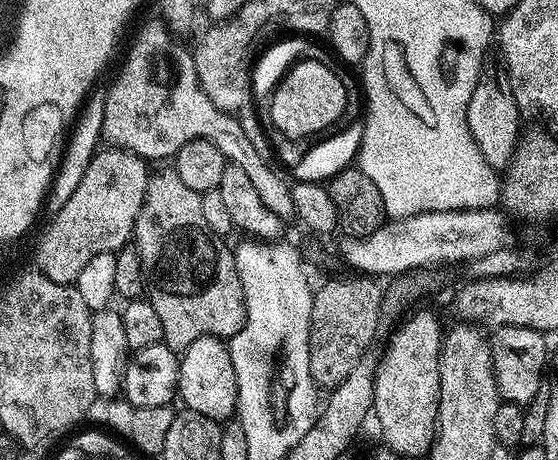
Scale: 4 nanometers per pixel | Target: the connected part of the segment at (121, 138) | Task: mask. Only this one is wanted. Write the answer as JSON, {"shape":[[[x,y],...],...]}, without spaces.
{"shape":[[[163,21],[148,22],[136,34],[124,67],[116,74],[112,87],[107,87],[104,99],[106,112],[102,116],[101,139],[109,147],[129,150],[145,160],[151,158],[175,159],[176,153],[187,142],[195,138],[205,138],[222,152],[231,165],[246,172],[246,180],[254,188],[258,200],[274,216],[282,220],[295,215],[292,188],[289,179],[284,179],[276,170],[268,167],[266,159],[260,155],[258,147],[252,143],[250,135],[244,131],[235,113],[220,110],[202,92],[196,76],[192,50],[179,46],[177,39]]]}

